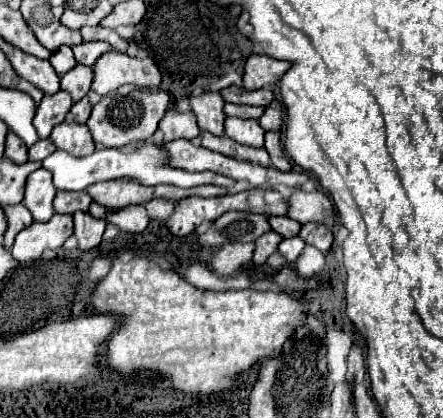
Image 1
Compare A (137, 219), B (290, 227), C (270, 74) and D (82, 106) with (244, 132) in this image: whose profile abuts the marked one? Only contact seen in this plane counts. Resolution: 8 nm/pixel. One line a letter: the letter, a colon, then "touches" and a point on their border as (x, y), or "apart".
A: apart
B: apart
C: apart
D: apart

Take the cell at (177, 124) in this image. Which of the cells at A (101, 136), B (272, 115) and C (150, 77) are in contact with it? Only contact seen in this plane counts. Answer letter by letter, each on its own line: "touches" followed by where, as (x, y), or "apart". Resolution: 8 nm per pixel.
A: touches (162, 116)
B: apart
C: apart

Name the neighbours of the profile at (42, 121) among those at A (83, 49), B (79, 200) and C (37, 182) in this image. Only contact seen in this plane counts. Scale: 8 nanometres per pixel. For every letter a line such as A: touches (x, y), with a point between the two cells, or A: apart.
A: apart
B: apart
C: apart

